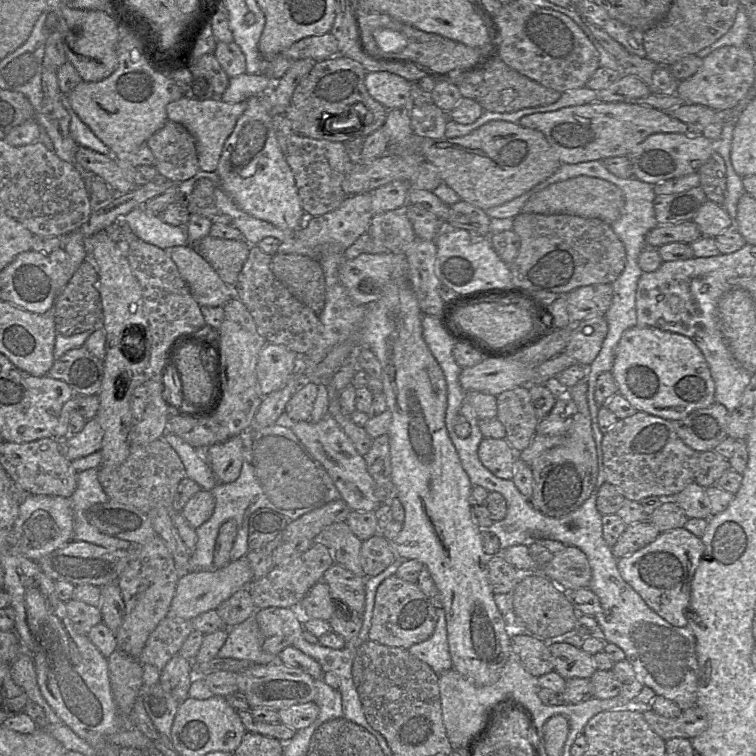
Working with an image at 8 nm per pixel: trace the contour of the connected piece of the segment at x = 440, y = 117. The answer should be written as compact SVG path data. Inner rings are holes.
M434 103L428 106L409 106L413 133L420 137L439 139L445 136L449 113Z

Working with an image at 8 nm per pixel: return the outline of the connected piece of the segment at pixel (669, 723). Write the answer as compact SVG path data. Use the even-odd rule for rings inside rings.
M699 706L682 710L678 717L667 718L652 709L642 711L643 718L650 728L664 741L675 737L692 739L703 733L708 725L708 716Z

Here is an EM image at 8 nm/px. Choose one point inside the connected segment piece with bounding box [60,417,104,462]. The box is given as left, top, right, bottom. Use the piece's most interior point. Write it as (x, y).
(89, 440)

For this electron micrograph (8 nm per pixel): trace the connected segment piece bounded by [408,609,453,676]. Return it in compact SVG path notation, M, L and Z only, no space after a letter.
M436 609L437 622L433 634L408 648L409 653L425 662L439 676L451 669L452 659L448 646L447 623L443 609Z

